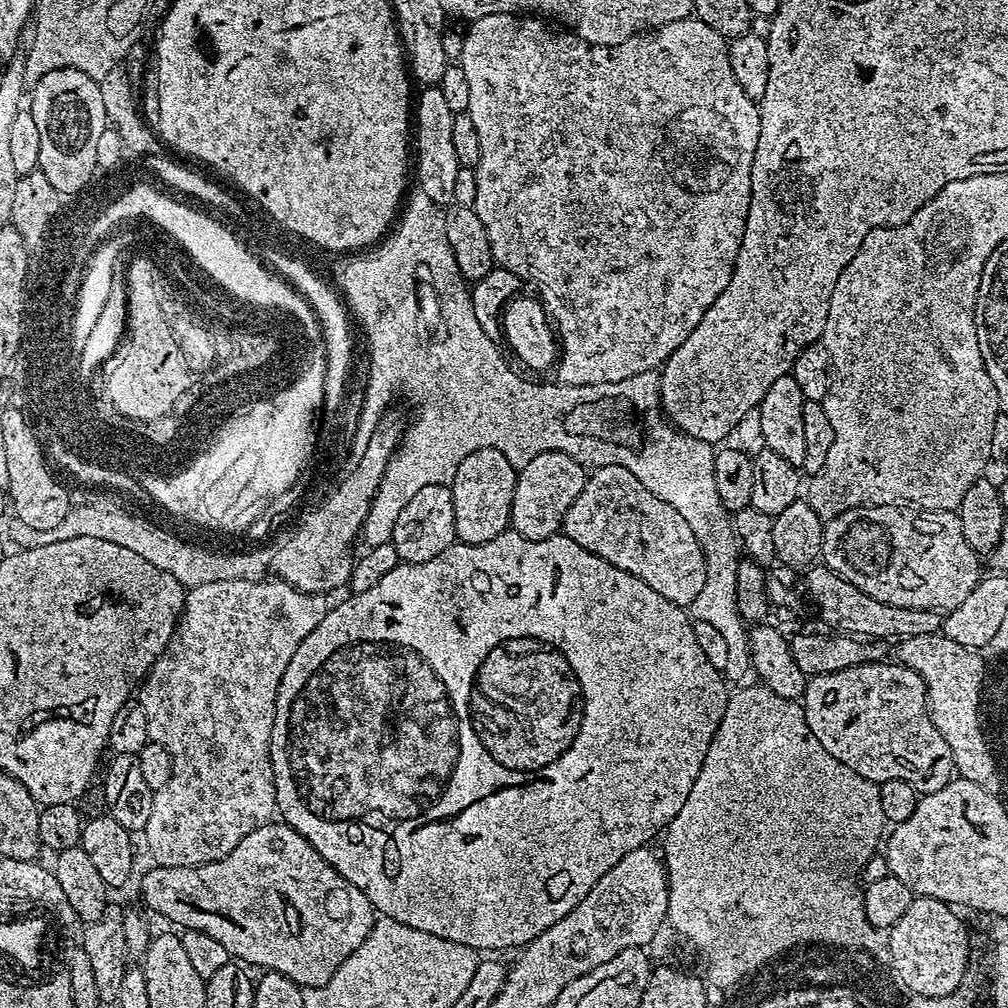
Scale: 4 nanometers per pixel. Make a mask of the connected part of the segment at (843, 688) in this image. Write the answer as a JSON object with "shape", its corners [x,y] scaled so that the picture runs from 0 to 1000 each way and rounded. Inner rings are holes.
{"shape":[[[881,658],[845,659],[826,667],[809,668],[798,680],[798,711],[816,742],[852,770],[866,776],[893,770],[897,774],[912,776],[917,786],[926,786],[939,778],[945,769],[944,745],[921,704],[921,686],[916,673],[897,659]]]}

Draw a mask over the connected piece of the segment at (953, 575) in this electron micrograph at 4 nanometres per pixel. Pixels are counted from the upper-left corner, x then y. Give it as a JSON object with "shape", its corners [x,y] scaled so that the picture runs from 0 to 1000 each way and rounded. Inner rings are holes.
{"shape":[[[853,498],[850,500],[853,500],[850,504],[838,503],[833,506],[838,506],[838,508],[830,507],[828,509],[830,512],[825,517],[822,515],[817,521],[817,537],[813,543],[813,552],[815,559],[824,567],[830,567],[833,571],[837,571],[844,579],[851,581],[851,585],[855,585],[875,597],[890,601],[917,601],[917,598],[921,598],[922,604],[937,603],[936,605],[943,605],[951,601],[954,593],[958,593],[958,589],[962,589],[962,585],[966,585],[966,581],[972,576],[974,570],[974,564],[972,564],[973,553],[962,542],[962,538],[958,538],[958,530],[954,530],[954,518],[947,507],[938,504],[915,504],[912,500],[904,498]]]}

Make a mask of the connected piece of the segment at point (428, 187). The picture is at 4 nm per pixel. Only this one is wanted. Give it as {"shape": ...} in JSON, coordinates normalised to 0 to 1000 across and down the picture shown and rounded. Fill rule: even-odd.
{"shape":[[[421,85],[416,90],[417,96],[411,99],[411,175],[413,171],[416,189],[421,190],[431,201],[440,204],[448,198],[451,174],[457,166],[449,146],[450,112],[436,85]]]}

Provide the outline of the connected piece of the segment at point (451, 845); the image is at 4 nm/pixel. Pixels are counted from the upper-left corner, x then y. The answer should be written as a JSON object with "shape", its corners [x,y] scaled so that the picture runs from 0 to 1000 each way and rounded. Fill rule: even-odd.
{"shape":[[[501,526],[501,528],[499,528],[499,529],[498,529],[498,530],[494,530],[494,534],[490,534],[490,535],[489,535],[489,536],[487,536],[487,537],[486,537],[486,538],[478,538],[478,539],[477,539],[477,540],[458,540],[458,539],[455,539],[455,538],[453,538],[453,539],[451,539],[451,540],[449,540],[449,541],[448,541],[448,543],[446,543],[446,544],[443,544],[443,545],[442,545],[442,546],[441,546],[441,547],[440,547],[440,548],[439,548],[439,549],[438,549],[438,550],[435,550],[435,551],[434,551],[434,552],[432,552],[432,553],[431,553],[431,554],[427,554],[427,558],[419,558],[419,559],[418,559],[418,560],[403,560],[403,559],[400,559],[400,558],[398,558],[398,559],[396,559],[396,560],[394,560],[394,561],[393,561],[393,563],[392,563],[392,564],[391,564],[391,565],[387,565],[387,569],[383,569],[383,573],[379,573],[379,577],[371,577],[371,581],[367,581],[367,585],[363,585],[363,586],[362,586],[362,587],[354,587],[354,588],[352,588],[352,589],[349,589],[349,590],[346,590],[346,592],[347,592],[347,593],[346,593],[346,595],[341,595],[341,596],[339,596],[339,597],[338,597],[338,599],[337,599],[337,600],[335,600],[335,601],[334,601],[334,603],[333,603],[333,600],[332,600],[332,601],[329,601],[329,602],[326,602],[326,604],[325,604],[325,607],[324,607],[324,609],[322,609],[322,611],[321,611],[321,612],[320,612],[320,613],[319,613],[319,617],[315,617],[315,621],[314,621],[314,622],[313,622],[313,623],[313,623],[313,624],[312,624],[312,625],[308,625],[308,629],[304,629],[304,633],[303,633],[303,634],[302,634],[302,636],[301,636],[301,637],[300,637],[300,641],[296,641],[296,645],[292,645],[292,653],[288,653],[288,661],[284,661],[284,669],[280,669],[280,677],[279,677],[279,678],[278,678],[278,680],[277,680],[277,681],[276,681],[276,692],[275,692],[275,693],[274,693],[274,707],[273,707],[273,708],[272,708],[272,720],[271,720],[271,721],[270,721],[270,735],[269,735],[269,736],[268,736],[268,752],[269,752],[269,753],[270,753],[270,763],[271,763],[271,764],[272,764],[272,776],[273,776],[273,777],[274,777],[274,801],[275,801],[275,803],[276,803],[276,806],[277,806],[277,809],[278,809],[278,810],[279,810],[279,811],[280,811],[280,813],[281,813],[281,816],[283,816],[283,817],[287,817],[287,818],[288,818],[288,820],[290,820],[290,822],[292,822],[292,824],[293,824],[293,825],[295,825],[295,826],[296,826],[296,827],[300,827],[300,828],[301,828],[301,829],[303,829],[303,831],[304,831],[304,832],[306,832],[306,834],[307,834],[307,835],[308,835],[308,839],[312,839],[312,843],[315,843],[315,847],[319,847],[319,851],[323,851],[323,855],[324,855],[324,856],[325,856],[325,857],[326,857],[326,858],[327,858],[327,859],[331,859],[331,860],[332,860],[332,861],[333,861],[333,862],[334,862],[334,863],[335,863],[335,867],[339,867],[339,871],[343,871],[343,872],[344,872],[344,873],[346,873],[346,874],[347,874],[347,875],[348,875],[348,877],[350,877],[350,878],[351,878],[351,879],[355,879],[355,883],[359,883],[359,887],[363,887],[363,891],[364,891],[364,892],[365,892],[365,893],[366,893],[366,894],[367,894],[367,895],[368,895],[368,897],[369,897],[369,900],[370,900],[370,902],[372,902],[372,904],[373,904],[373,905],[374,905],[374,906],[376,906],[376,908],[377,908],[377,909],[386,909],[386,910],[387,910],[387,911],[391,911],[391,912],[392,912],[392,913],[394,913],[394,914],[395,914],[395,915],[399,915],[399,916],[400,916],[400,917],[402,917],[402,918],[403,918],[403,919],[411,919],[411,923],[423,923],[423,924],[424,924],[424,925],[426,925],[426,926],[427,926],[427,927],[431,927],[431,928],[432,928],[432,929],[434,929],[434,930],[435,930],[435,931],[442,931],[442,932],[443,932],[443,933],[445,933],[445,934],[446,934],[446,935],[458,935],[458,938],[466,938],[466,939],[467,939],[467,940],[470,940],[470,941],[473,941],[473,942],[481,942],[481,941],[480,941],[480,940],[512,940],[512,941],[511,941],[511,942],[516,942],[516,941],[519,941],[519,939],[520,939],[520,938],[521,938],[521,937],[525,937],[525,935],[526,935],[526,934],[527,934],[527,933],[529,933],[529,932],[530,932],[530,931],[534,931],[534,927],[538,927],[538,926],[539,926],[539,925],[541,925],[541,924],[542,924],[542,923],[543,923],[543,921],[545,921],[545,920],[546,920],[546,919],[548,919],[548,918],[549,918],[549,917],[550,917],[550,915],[554,915],[554,914],[555,914],[555,913],[557,913],[557,911],[559,911],[559,910],[560,910],[560,909],[561,909],[561,908],[562,908],[562,907],[565,907],[565,903],[569,903],[569,899],[573,899],[573,895],[574,895],[574,894],[575,894],[575,893],[576,893],[576,891],[577,891],[577,890],[578,890],[578,889],[580,889],[580,887],[582,887],[582,885],[583,885],[583,884],[584,884],[584,883],[585,883],[585,882],[586,882],[586,881],[587,881],[587,880],[588,880],[588,879],[589,879],[589,875],[593,875],[593,871],[597,871],[597,867],[601,867],[601,863],[605,863],[605,861],[606,861],[606,860],[607,860],[607,859],[609,859],[609,857],[610,857],[610,856],[611,856],[611,855],[613,855],[613,853],[614,853],[614,852],[615,852],[615,851],[617,851],[617,849],[618,849],[618,848],[619,848],[619,847],[621,847],[621,846],[622,846],[622,845],[623,845],[623,844],[627,844],[627,843],[629,843],[629,842],[630,842],[630,841],[637,841],[637,840],[640,840],[640,838],[642,838],[642,837],[643,837],[643,836],[644,836],[644,834],[643,834],[643,832],[645,832],[645,831],[646,831],[646,829],[647,829],[647,828],[649,828],[649,827],[650,827],[650,825],[651,825],[651,824],[652,824],[652,825],[651,825],[651,828],[652,828],[652,826],[654,826],[654,825],[655,825],[655,824],[656,824],[656,822],[658,822],[658,821],[659,821],[659,820],[660,820],[660,819],[662,819],[662,817],[664,817],[664,815],[666,815],[666,814],[667,814],[667,813],[668,813],[668,812],[669,812],[669,808],[673,808],[673,804],[677,804],[677,796],[681,796],[681,788],[685,788],[685,780],[686,780],[686,779],[687,779],[687,777],[688,777],[688,776],[688,776],[688,772],[690,772],[690,771],[691,771],[691,770],[692,770],[692,764],[693,764],[693,763],[694,763],[694,761],[695,761],[695,760],[696,760],[696,756],[697,756],[697,755],[698,755],[698,752],[699,752],[699,750],[700,750],[700,744],[701,744],[701,743],[702,743],[702,741],[703,741],[703,740],[704,740],[704,736],[705,736],[705,735],[706,735],[706,733],[707,733],[707,732],[708,732],[708,728],[709,728],[709,727],[710,727],[710,725],[711,725],[711,724],[712,724],[712,720],[713,720],[713,719],[714,719],[714,717],[715,717],[715,716],[716,716],[716,708],[717,708],[717,707],[718,707],[718,701],[719,701],[719,700],[721,700],[721,698],[722,698],[722,692],[723,692],[723,689],[724,689],[724,687],[723,687],[723,684],[721,684],[721,685],[720,685],[720,684],[718,684],[718,678],[720,678],[720,675],[719,675],[719,672],[718,672],[718,671],[717,671],[717,670],[716,670],[716,667],[715,667],[715,664],[713,664],[713,663],[709,663],[709,662],[708,662],[708,661],[704,661],[704,653],[700,653],[700,649],[696,649],[696,645],[695,645],[695,644],[694,644],[694,642],[692,642],[692,636],[691,636],[691,635],[690,635],[690,634],[689,634],[689,633],[688,633],[688,625],[688,625],[688,624],[687,624],[687,615],[686,615],[686,614],[685,614],[685,611],[684,611],[684,608],[683,608],[683,607],[682,607],[682,606],[680,606],[680,604],[679,604],[679,603],[678,603],[678,602],[676,602],[676,600],[674,600],[674,599],[670,599],[670,598],[669,598],[669,597],[665,597],[665,596],[664,596],[664,595],[662,595],[662,594],[661,594],[661,593],[657,593],[657,589],[653,589],[653,585],[645,585],[645,581],[641,581],[641,577],[637,577],[637,576],[636,576],[636,575],[635,575],[635,574],[634,574],[634,573],[633,573],[633,572],[631,572],[631,571],[630,571],[630,570],[629,570],[629,569],[625,569],[625,568],[624,568],[624,567],[622,567],[622,566],[621,566],[621,565],[613,565],[613,562],[609,562],[609,561],[608,561],[608,560],[606,560],[606,559],[605,559],[605,558],[601,558],[601,557],[600,557],[600,556],[599,556],[599,555],[598,555],[598,554],[596,554],[596,553],[595,553],[595,552],[590,552],[590,551],[589,551],[589,550],[588,550],[588,549],[587,549],[587,548],[586,548],[586,547],[585,547],[585,546],[581,546],[581,545],[580,545],[580,544],[578,544],[578,543],[577,543],[577,542],[573,542],[573,538],[569,538],[569,537],[568,537],[568,536],[566,536],[566,534],[564,534],[564,532],[562,532],[562,531],[559,531],[559,530],[549,530],[549,531],[547,531],[547,532],[540,532],[540,533],[538,533],[538,535],[537,535],[537,536],[524,536],[524,535],[522,535],[522,534],[521,534],[521,532],[516,532],[516,531],[514,531],[514,530],[513,530],[513,529],[512,529],[512,528],[510,528],[510,527],[507,527],[507,526]]]}

